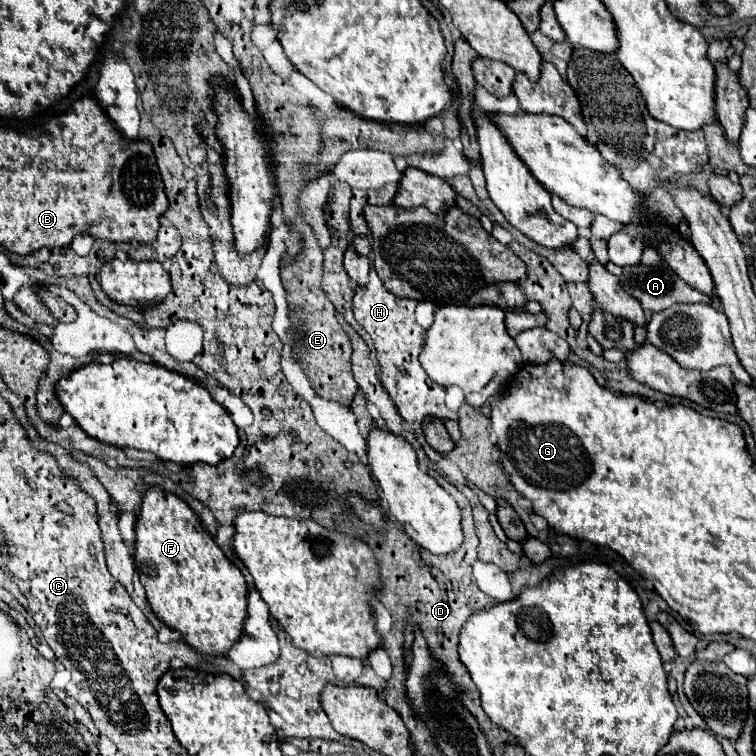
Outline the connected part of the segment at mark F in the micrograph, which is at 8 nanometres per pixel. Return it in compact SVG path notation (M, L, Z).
M149 488L143 496L135 522L135 566L145 588L153 612L173 630L183 634L183 640L201 654L227 654L239 640L247 618L247 584L241 570L223 554L215 538L201 526L197 514L179 496L167 494L161 488Z

